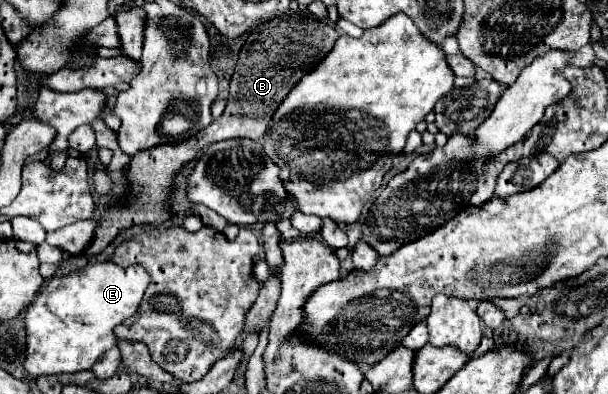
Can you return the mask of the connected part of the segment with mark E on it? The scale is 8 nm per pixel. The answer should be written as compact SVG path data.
M95 262L93 268L85 268L81 272L73 272L63 278L53 278L37 296L37 300L27 306L25 312L25 328L27 328L27 348L25 348L25 370L31 376L59 376L91 370L95 360L115 346L113 328L123 320L131 318L141 300L143 292L149 284L149 274L143 266L121 268L113 262Z

